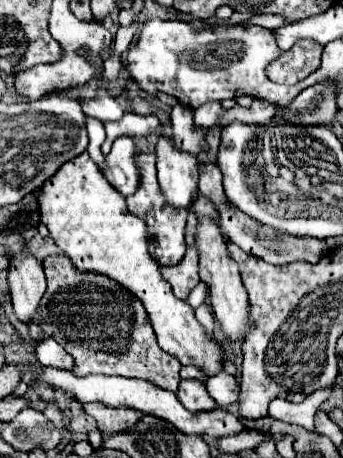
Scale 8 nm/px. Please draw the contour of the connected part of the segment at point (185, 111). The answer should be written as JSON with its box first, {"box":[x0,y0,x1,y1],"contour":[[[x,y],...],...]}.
{"box":[171,104,205,156],"contour":[[[181,104],[173,106],[171,110],[171,124],[173,124],[173,142],[179,150],[185,150],[193,156],[201,154],[201,142],[205,138],[205,128],[193,130],[193,110]]]}

